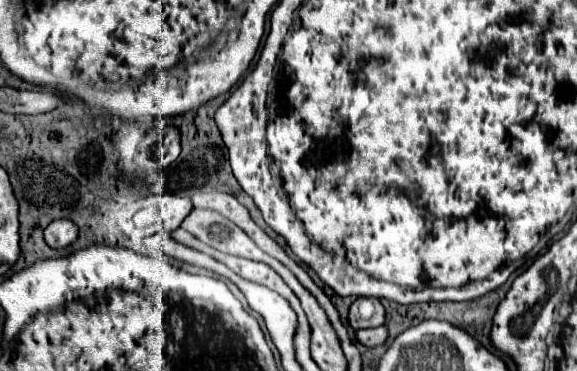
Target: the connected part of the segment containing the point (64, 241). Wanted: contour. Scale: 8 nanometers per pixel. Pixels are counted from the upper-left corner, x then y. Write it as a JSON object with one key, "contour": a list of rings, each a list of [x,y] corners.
{"contour":[[[55,219],[53,223],[49,223],[49,227],[45,227],[45,241],[55,247],[67,247],[71,241],[77,239],[79,227],[71,221],[71,219]]]}

